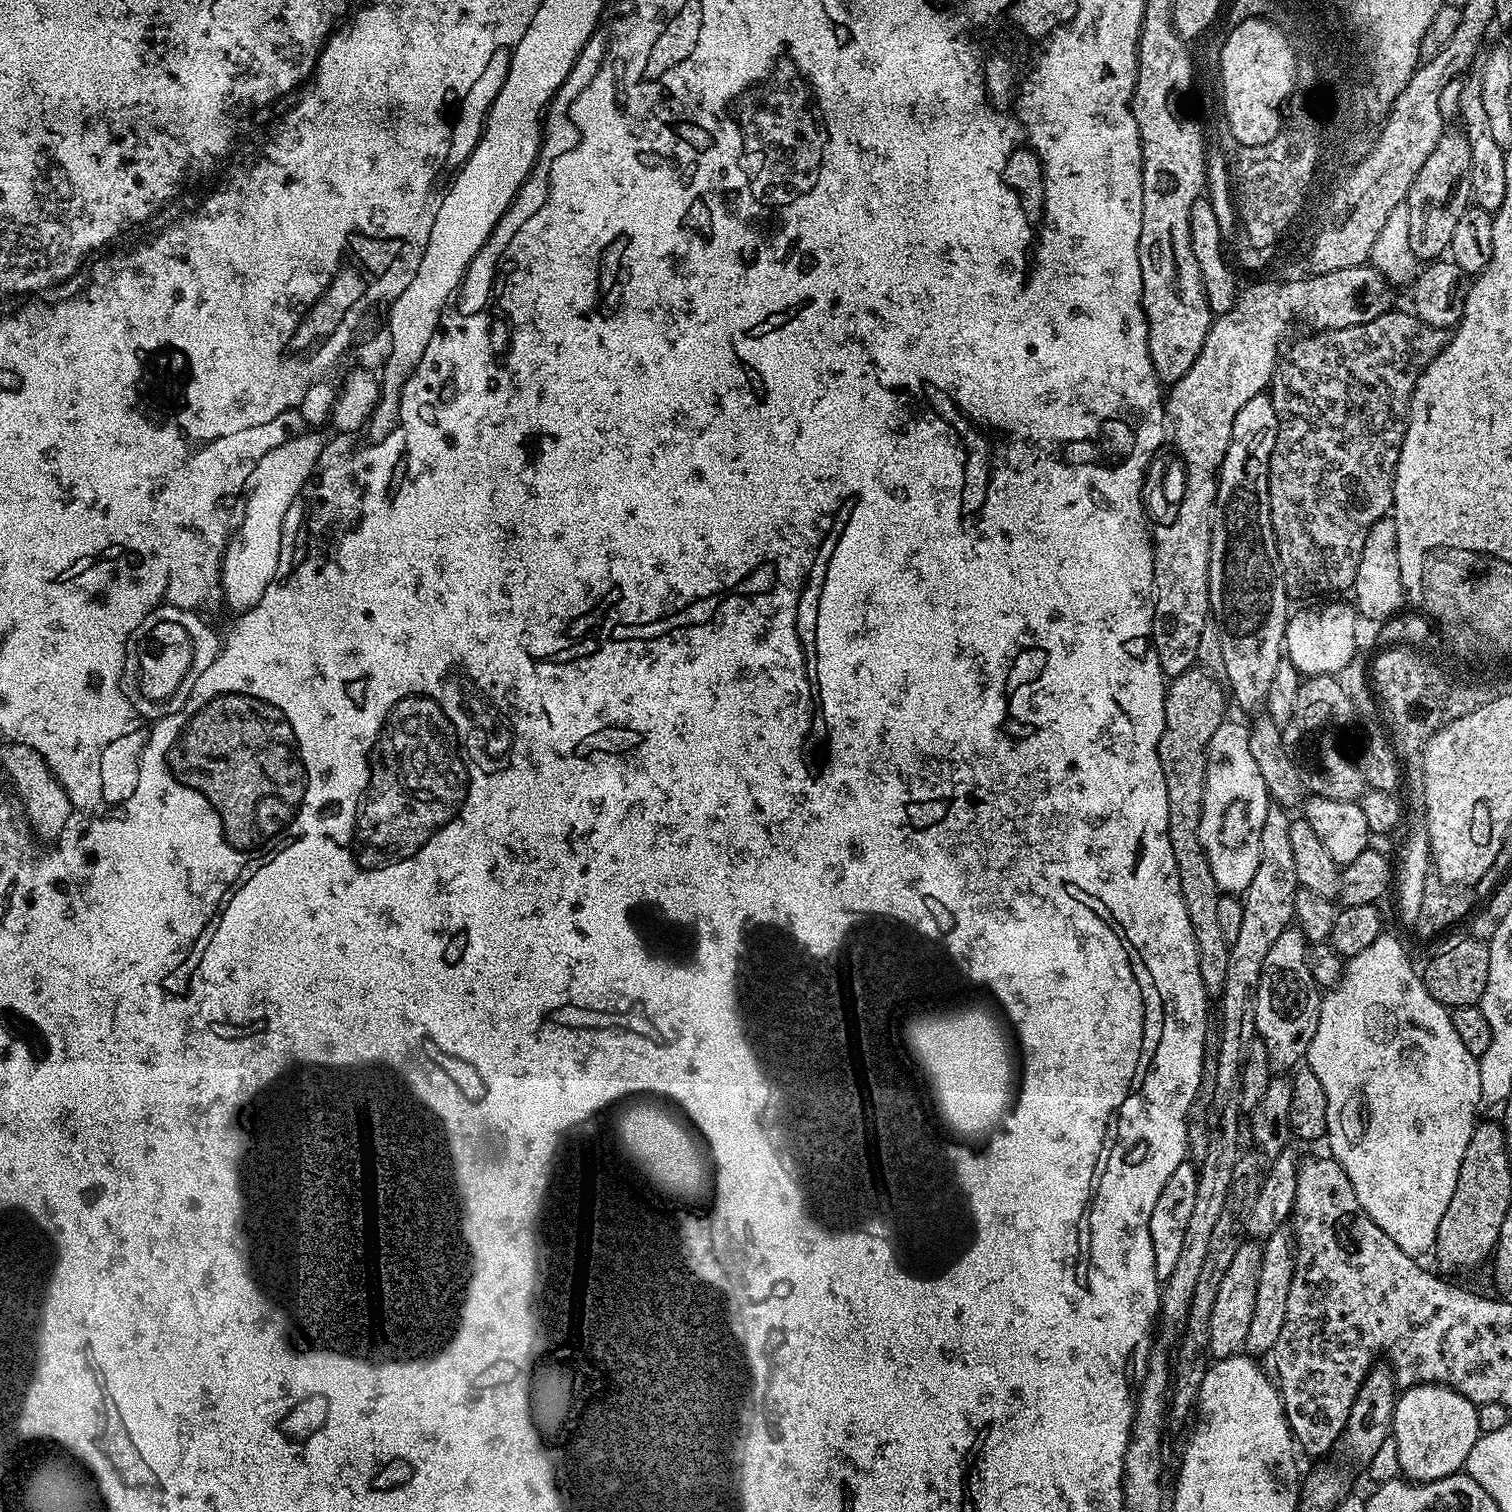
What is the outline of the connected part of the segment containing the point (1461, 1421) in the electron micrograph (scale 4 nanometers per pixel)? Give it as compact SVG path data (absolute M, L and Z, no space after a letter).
M1418 1384L1399 1393L1391 1439L1396 1440L1396 1464L1409 1482L1441 1480L1463 1469L1474 1442L1482 1435L1478 1426L1477 1405L1452 1388L1438 1384Z

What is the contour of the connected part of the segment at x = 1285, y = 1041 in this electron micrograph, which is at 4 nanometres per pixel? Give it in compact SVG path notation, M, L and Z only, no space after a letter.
M1290 926L1278 934L1274 946L1270 946L1270 951L1266 953L1266 962L1262 962L1262 978L1258 982L1256 995L1256 1035L1266 1046L1266 1054L1270 1054L1270 1066L1276 1074L1291 1073L1307 1057L1314 1030L1318 1030L1322 992L1316 987L1308 965L1309 947L1308 939L1299 926Z

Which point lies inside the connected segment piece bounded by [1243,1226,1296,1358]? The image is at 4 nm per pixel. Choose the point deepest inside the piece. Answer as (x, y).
(1278, 1251)

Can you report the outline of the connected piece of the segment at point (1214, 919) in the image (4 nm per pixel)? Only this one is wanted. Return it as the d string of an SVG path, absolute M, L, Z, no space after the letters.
M1193 666L1180 676L1171 677L1164 694L1164 729L1158 746L1162 774L1166 778L1170 850L1174 850L1174 866L1178 866L1178 886L1182 886L1182 902L1186 902L1186 914L1190 914L1190 926L1194 930L1194 942L1198 946L1198 970L1202 974L1204 988L1212 998L1218 998L1224 992L1226 965L1230 963L1228 953L1230 946L1226 942L1225 921L1220 921L1222 893L1218 882L1214 882L1214 873L1210 870L1206 850L1202 850L1200 823L1204 805L1204 787L1206 787L1206 750L1210 738L1214 738L1214 730L1218 730L1218 726L1222 726L1225 722L1224 696L1226 700L1226 692L1221 681L1199 666Z

